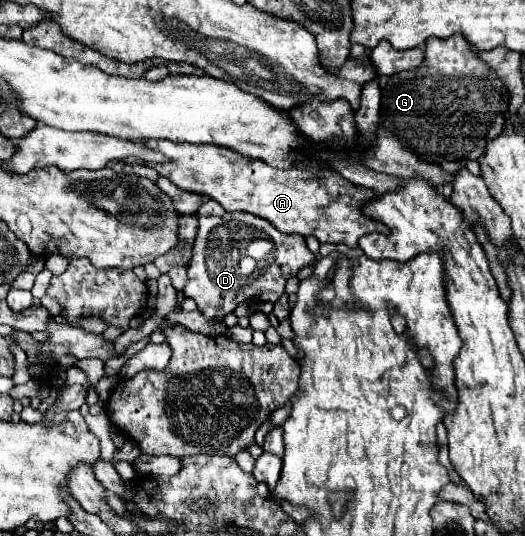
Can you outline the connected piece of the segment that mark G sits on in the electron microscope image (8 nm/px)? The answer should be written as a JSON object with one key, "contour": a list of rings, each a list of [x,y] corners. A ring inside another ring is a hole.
{"contour":[[[453,35],[449,39],[429,39],[425,43],[423,65],[413,71],[403,71],[389,77],[381,97],[381,125],[391,131],[413,155],[437,165],[445,165],[451,161],[465,165],[471,159],[479,161],[487,143],[495,139],[495,135],[501,135],[503,127],[507,125],[507,115],[507,87],[493,73],[493,69],[479,59],[479,55],[461,35]]]}

